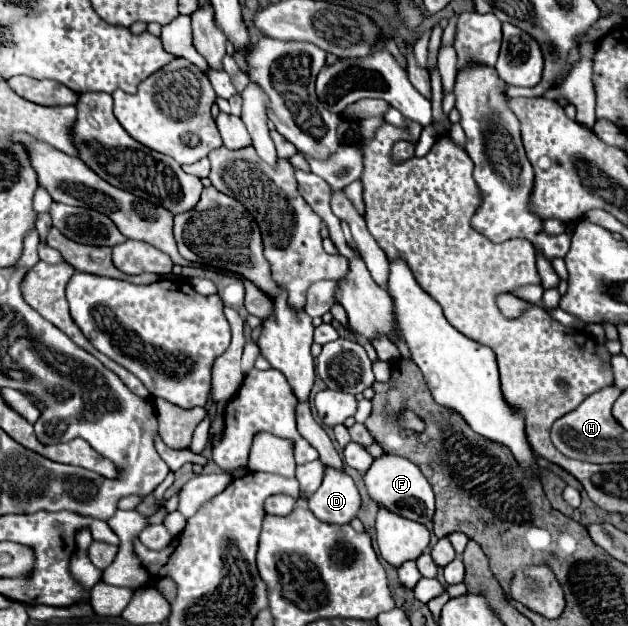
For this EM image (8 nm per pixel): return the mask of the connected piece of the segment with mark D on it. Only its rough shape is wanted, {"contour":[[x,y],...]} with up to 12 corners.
{"contour":[[326,466],[308,506],[328,524],[348,524],[360,494],[348,474]]}

